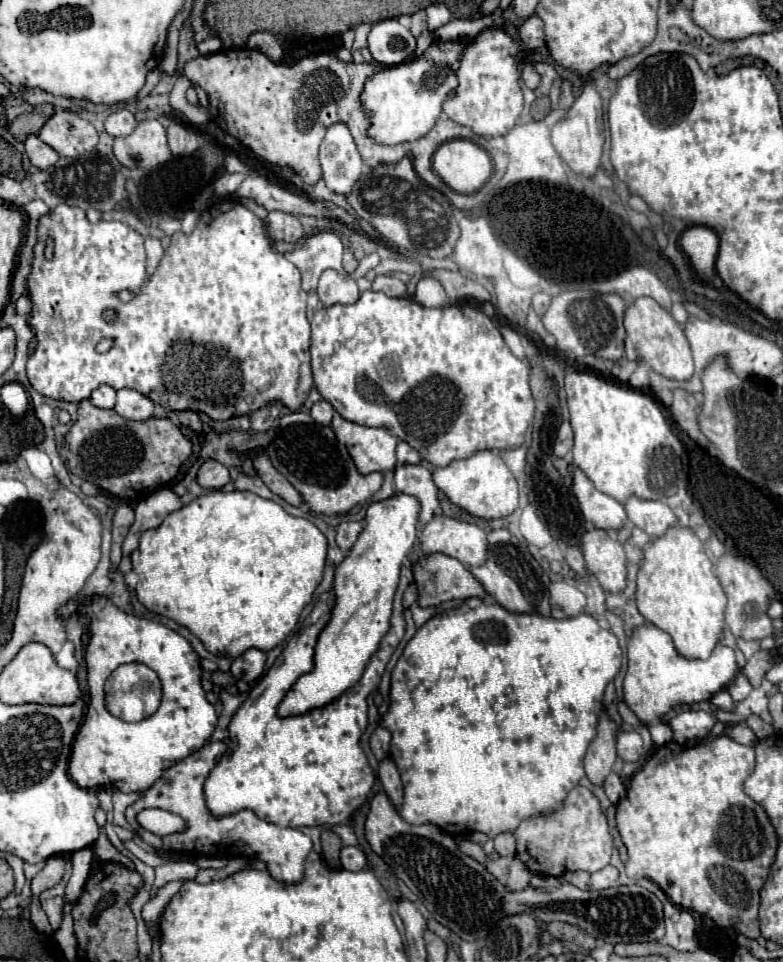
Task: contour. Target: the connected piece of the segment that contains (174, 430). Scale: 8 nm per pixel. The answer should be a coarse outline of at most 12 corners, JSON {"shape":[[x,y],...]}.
{"shape":[[80,401],[60,455],[114,497],[142,501],[192,455],[170,419]]}

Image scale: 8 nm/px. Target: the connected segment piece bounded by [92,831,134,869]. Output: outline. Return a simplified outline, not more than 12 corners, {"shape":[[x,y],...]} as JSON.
{"shape":[[104,831],[92,851],[100,861],[122,863],[134,869],[126,855],[112,845]]}

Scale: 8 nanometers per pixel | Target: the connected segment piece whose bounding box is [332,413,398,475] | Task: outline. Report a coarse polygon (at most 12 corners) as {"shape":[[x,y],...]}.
{"shape":[[332,419],[362,475],[392,471],[398,437],[382,427]]}

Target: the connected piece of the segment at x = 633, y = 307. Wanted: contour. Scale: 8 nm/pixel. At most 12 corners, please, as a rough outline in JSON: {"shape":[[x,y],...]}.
{"shape":[[654,299],[624,315],[628,359],[690,379],[684,329]]}

